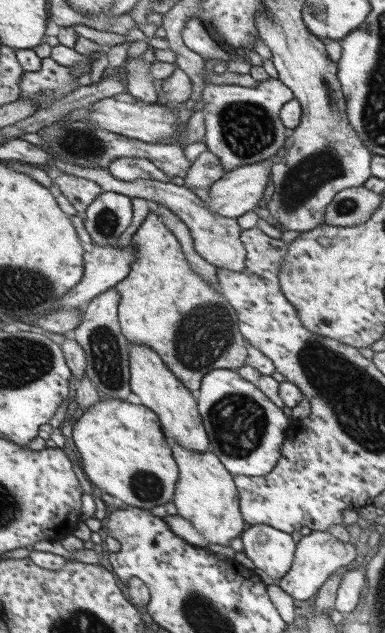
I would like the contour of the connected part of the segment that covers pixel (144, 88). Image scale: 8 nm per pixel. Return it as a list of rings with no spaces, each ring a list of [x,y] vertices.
[[[141,55],[126,62],[130,93],[148,103],[156,103],[160,99],[153,64],[143,59]]]

